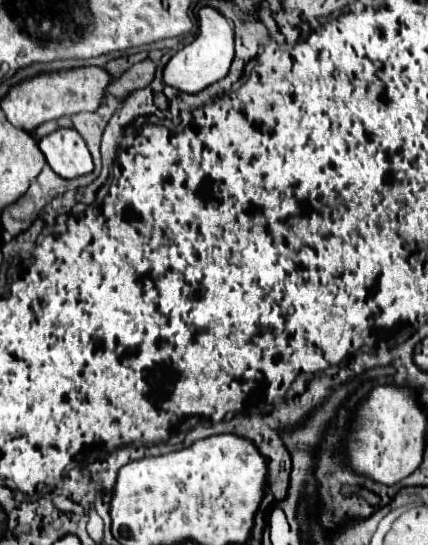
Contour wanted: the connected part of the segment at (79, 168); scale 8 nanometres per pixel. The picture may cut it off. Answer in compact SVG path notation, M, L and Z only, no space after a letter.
M58 127L50 135L40 139L40 149L48 161L48 165L64 179L74 179L78 175L86 175L94 169L90 151L84 139L74 129Z

